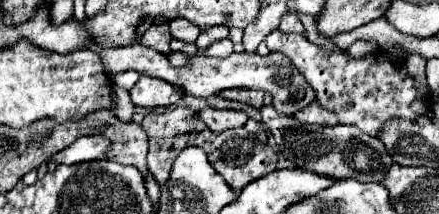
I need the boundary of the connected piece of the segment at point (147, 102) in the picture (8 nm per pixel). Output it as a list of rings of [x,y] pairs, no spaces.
[[[142,75],[137,81],[137,85],[131,89],[131,101],[137,107],[171,107],[179,101],[181,93],[171,85],[161,79]]]

